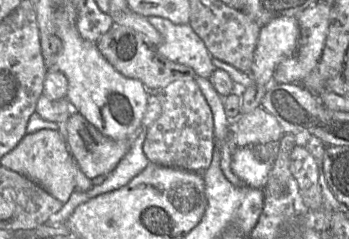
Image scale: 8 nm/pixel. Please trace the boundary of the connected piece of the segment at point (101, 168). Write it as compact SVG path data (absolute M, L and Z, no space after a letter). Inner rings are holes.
M74 111L67 123L67 145L83 174L94 179L107 176L129 151L132 140L116 140L99 132Z

